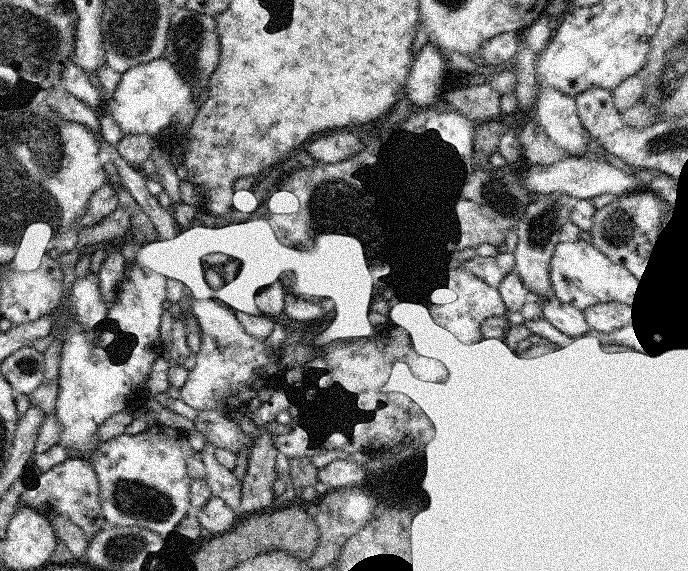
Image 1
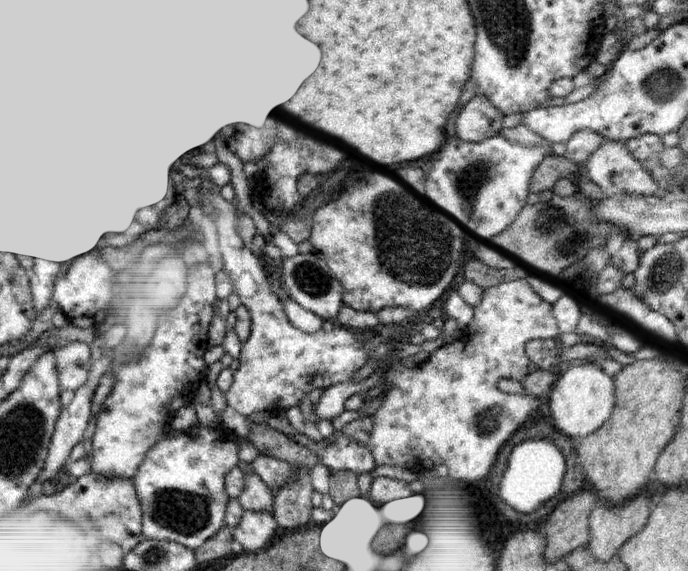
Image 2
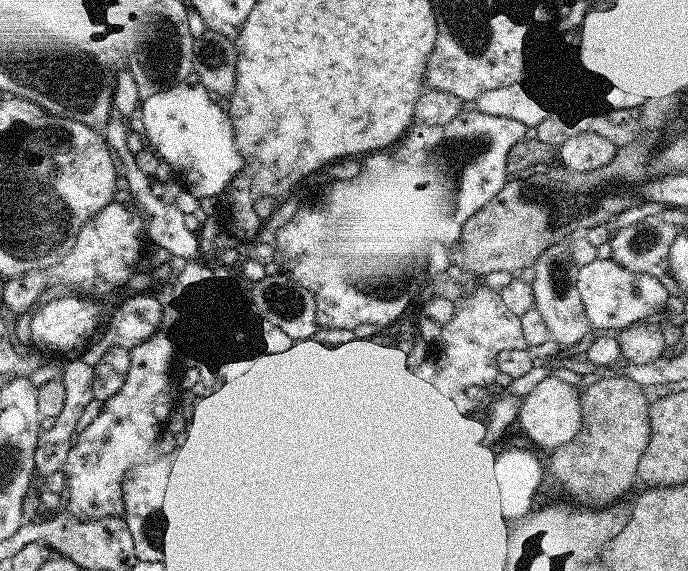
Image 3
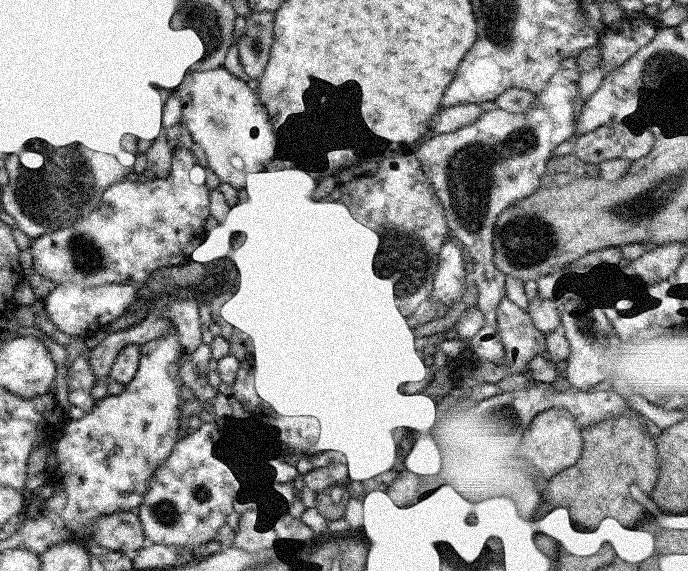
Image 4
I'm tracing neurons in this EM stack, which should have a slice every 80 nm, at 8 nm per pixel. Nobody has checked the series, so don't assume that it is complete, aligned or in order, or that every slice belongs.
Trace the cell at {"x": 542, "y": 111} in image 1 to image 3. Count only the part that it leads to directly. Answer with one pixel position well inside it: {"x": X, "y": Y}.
{"x": 588, "y": 152}

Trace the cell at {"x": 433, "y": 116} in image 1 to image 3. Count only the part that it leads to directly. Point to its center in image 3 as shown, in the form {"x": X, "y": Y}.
{"x": 451, "y": 171}

